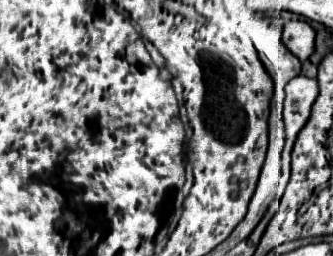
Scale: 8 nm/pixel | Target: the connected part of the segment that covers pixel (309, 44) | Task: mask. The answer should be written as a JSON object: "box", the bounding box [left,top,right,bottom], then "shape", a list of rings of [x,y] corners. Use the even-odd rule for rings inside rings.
{"box":[284,19,314,61],"shape":[[[290,19],[284,23],[284,43],[300,61],[306,61],[314,49],[314,29],[304,19]]]}

